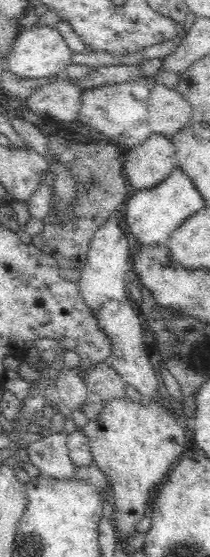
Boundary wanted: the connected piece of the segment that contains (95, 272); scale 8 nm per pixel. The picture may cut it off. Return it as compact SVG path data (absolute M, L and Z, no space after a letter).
M118 212L110 215L110 219L96 229L87 254L86 265L80 279L76 282L82 299L85 299L85 304L92 312L98 311L110 299L122 302L131 299L130 293L126 292L125 280L126 274L130 271L129 257L131 254L128 239L118 224L117 215Z

